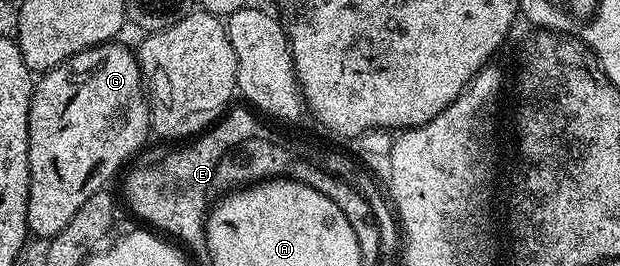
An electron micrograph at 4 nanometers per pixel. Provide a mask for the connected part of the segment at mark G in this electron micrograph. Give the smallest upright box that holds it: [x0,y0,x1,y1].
[27,41,151,240]

